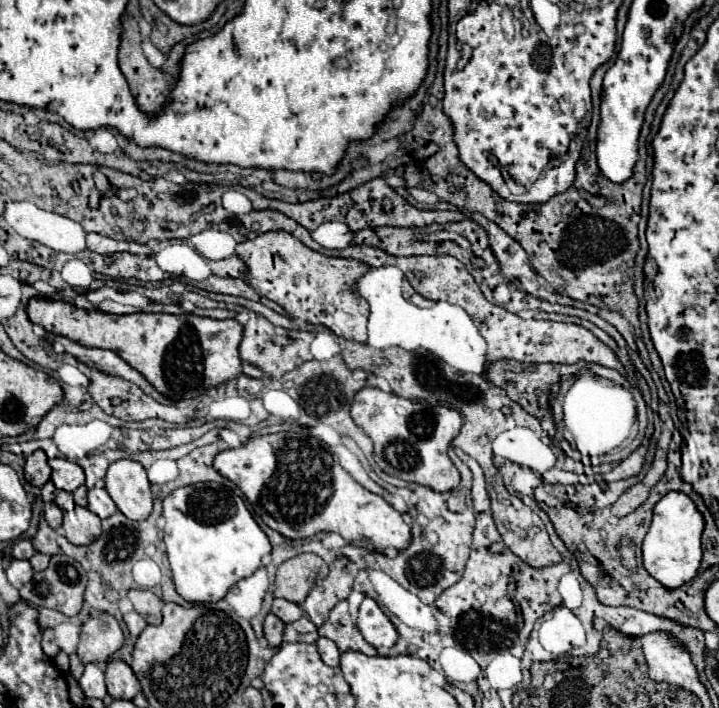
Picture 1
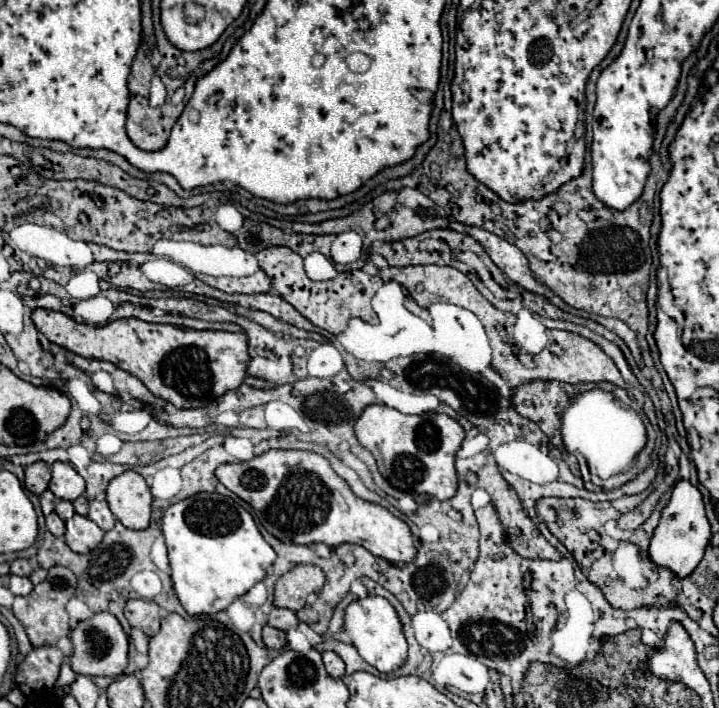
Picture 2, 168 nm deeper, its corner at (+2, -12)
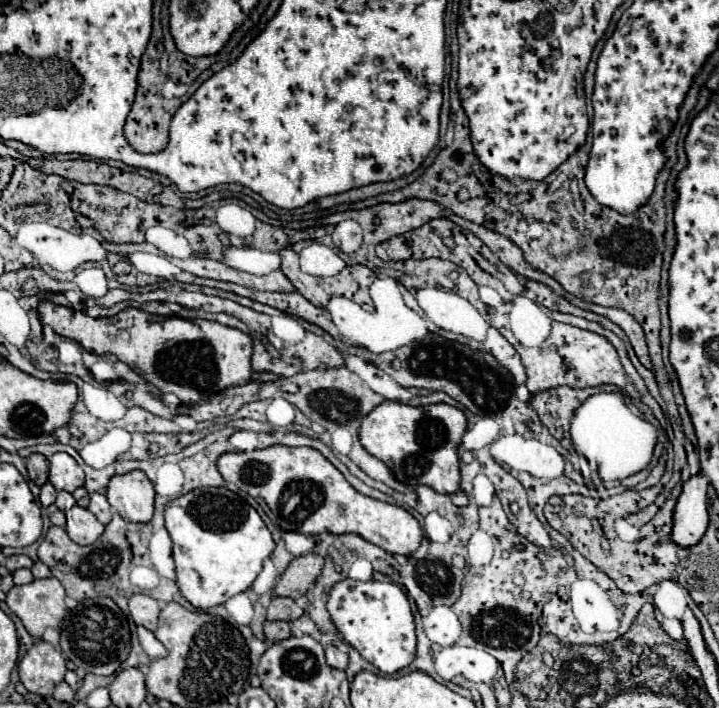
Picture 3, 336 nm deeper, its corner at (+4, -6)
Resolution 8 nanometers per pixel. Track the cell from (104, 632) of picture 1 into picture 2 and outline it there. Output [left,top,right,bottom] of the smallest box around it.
[71,612,129,676]

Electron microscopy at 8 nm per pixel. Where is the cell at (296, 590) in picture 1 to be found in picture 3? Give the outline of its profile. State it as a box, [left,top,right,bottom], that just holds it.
[273,554,323,600]

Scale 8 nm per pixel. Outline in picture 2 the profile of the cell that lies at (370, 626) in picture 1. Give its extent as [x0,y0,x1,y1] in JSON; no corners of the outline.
[343,596,407,674]

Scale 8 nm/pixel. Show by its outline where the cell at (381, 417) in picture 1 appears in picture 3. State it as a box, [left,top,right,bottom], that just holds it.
[359,400,467,494]

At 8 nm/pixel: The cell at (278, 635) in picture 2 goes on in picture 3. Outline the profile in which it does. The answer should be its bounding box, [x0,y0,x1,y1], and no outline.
[265,622,289,642]

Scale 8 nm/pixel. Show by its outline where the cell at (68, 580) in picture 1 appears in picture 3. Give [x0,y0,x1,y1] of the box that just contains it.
[7,578,67,636]

